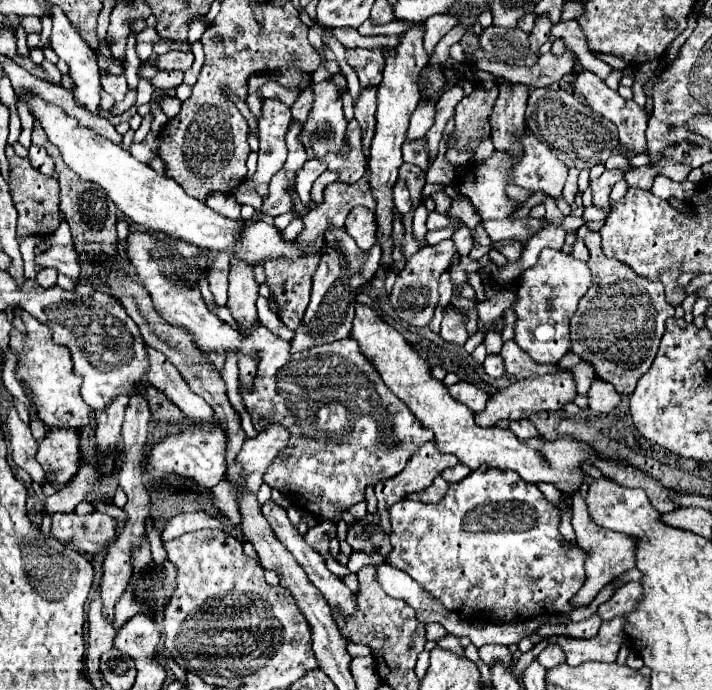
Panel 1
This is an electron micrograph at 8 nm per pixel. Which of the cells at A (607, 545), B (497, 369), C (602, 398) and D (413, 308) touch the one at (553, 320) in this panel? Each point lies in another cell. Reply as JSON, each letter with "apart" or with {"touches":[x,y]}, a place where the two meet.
{"A":"apart","B":"apart","C":"apart","D":"apart"}

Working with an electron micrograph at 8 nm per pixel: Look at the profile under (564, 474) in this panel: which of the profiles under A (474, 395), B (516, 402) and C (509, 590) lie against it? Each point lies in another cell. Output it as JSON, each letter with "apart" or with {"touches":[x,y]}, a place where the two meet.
{"A":{"touches":[459,401]},"B":{"touches":[480,425]},"C":{"touches":[507,470]}}

